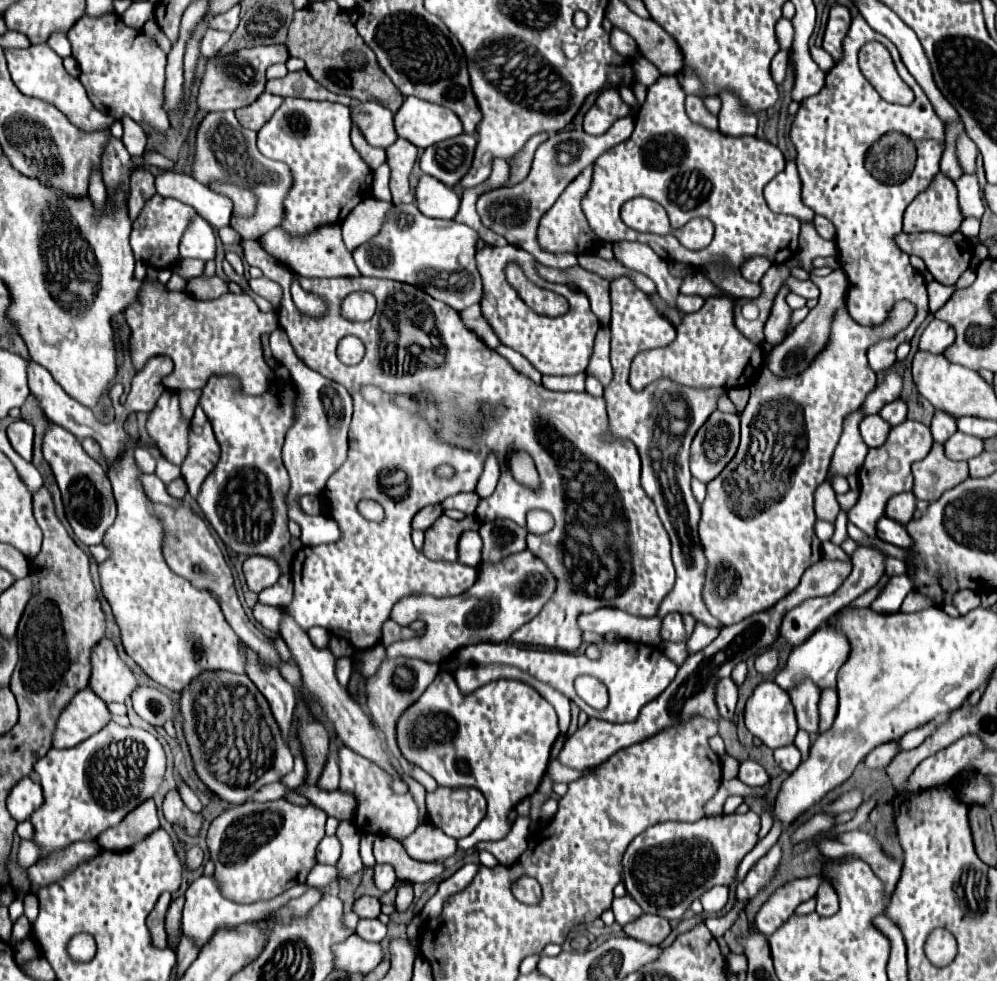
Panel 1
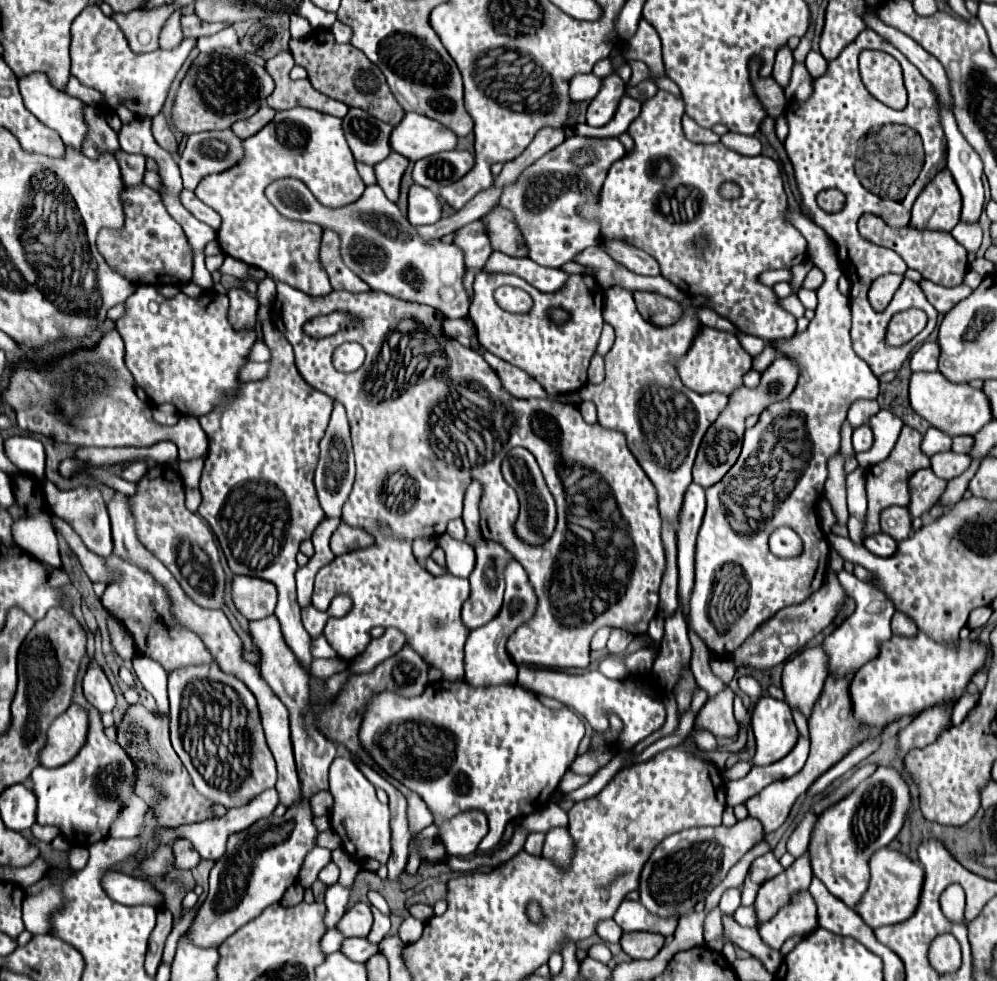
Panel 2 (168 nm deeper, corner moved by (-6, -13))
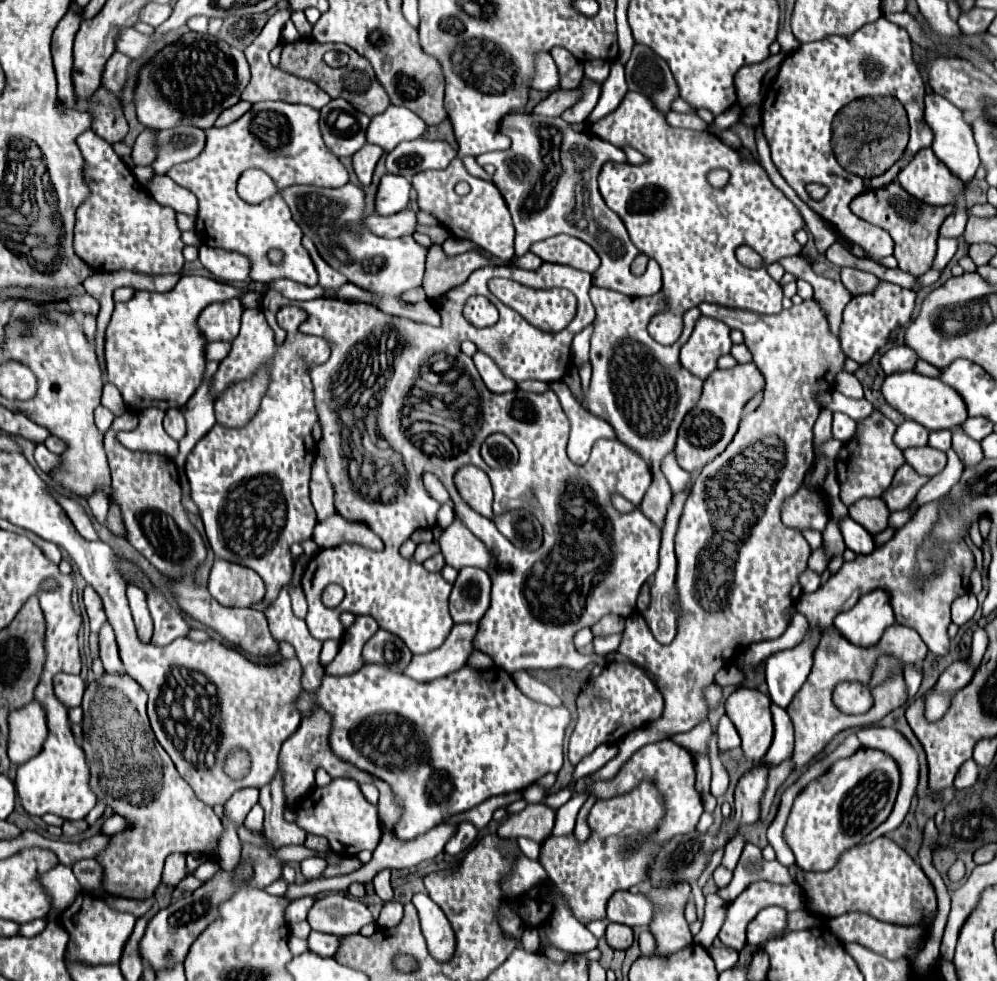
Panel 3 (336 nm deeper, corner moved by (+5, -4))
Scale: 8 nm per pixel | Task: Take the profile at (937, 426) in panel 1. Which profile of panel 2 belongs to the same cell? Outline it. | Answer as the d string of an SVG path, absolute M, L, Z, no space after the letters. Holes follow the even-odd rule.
M928 428L928 432L922 436L922 452L926 452L926 456L934 456L938 452L946 452L950 450L950 444L952 444L952 438L946 436L944 432L936 430L936 428Z

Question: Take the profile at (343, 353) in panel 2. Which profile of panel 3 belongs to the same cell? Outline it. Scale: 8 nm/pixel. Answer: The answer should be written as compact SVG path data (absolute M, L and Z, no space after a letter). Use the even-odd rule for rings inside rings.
M257 307L245 309L241 319L241 333L233 339L233 349L221 361L217 373L211 377L211 395L213 399L217 399L221 393L227 391L229 385L253 377L261 367L267 367L269 373L271 371L275 371L275 375L279 373L279 383L275 379L275 389L273 389L273 379L269 377L269 389L261 399L259 411L245 427L231 429L221 423L215 423L213 429L189 453L185 465L185 475L191 483L191 497L205 523L205 533L213 553L223 561L237 563L257 571L265 581L267 587L265 599L269 603L277 599L281 587L287 583L287 579L291 579L293 559L289 547L293 543L301 543L303 539L309 539L317 523L315 509L311 507L309 501L309 471L311 471L311 459L315 457L315 443L311 437L311 429L315 423L319 423L319 417L315 411L313 385L307 375L305 353L311 353L311 363L325 363L331 355L331 345L323 337L307 337L301 335L299 331L291 335L289 343L277 345L275 333L265 321L262 310Z

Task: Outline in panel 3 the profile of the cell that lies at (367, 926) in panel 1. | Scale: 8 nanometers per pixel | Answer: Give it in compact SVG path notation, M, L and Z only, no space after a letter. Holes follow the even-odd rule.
M311 931L309 935L309 949L323 955L323 957L333 957L339 949L341 943L341 935L331 935L331 933L319 933L319 931Z

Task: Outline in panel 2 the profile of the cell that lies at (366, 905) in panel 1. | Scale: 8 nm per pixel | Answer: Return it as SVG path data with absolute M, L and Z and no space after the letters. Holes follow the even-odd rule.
M358 902L354 904L350 910L346 910L346 914L342 916L342 920L336 924L336 928L346 936L346 938L366 938L370 928L372 928L372 912L370 906Z

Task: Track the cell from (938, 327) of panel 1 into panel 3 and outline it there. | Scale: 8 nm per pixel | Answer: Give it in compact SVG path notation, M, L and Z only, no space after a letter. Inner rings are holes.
M899 345L899 347L893 347L889 349L883 357L881 357L881 367L887 375L891 373L897 373L897 371L911 371L915 369L919 357L917 353L907 347L907 345Z

